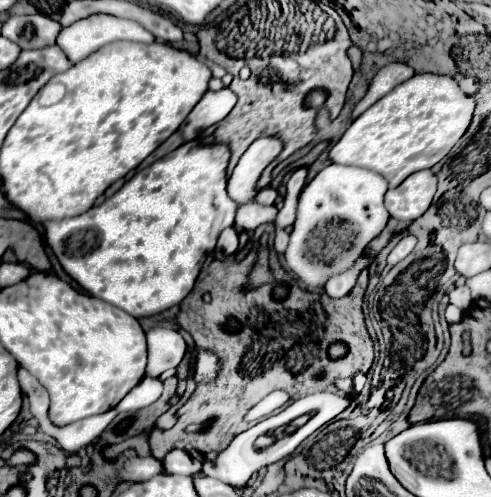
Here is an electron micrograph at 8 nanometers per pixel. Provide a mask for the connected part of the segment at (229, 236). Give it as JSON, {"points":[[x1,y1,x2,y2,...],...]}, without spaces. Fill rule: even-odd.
{"points":[[226,228,216,244,216,250,223,252,225,255,234,255,238,250,238,232,234,228]]}

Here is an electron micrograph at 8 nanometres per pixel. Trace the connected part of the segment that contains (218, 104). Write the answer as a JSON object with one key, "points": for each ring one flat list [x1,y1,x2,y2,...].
{"points":[[222,88,218,92,208,90,180,128,184,140,192,140,200,130,224,120,234,108,234,104,236,94,232,94,228,88]]}

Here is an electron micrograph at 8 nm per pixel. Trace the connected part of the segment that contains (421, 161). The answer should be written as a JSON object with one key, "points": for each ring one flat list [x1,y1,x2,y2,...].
{"points":[[414,74,350,124,330,150,330,160,378,172,396,188,410,174,440,162,468,130,472,112,474,98,464,94,452,76]]}

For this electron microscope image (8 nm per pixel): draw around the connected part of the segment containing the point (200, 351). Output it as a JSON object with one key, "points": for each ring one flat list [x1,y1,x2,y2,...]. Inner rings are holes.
{"points":[[196,346,192,350,190,358,192,358,190,368,192,368,192,376,194,376,196,384,208,384,208,382,216,380,218,372,222,368,222,362,220,362,220,358,214,352]]}

